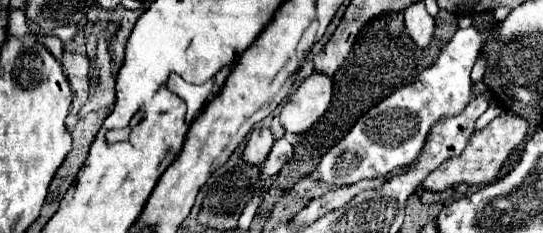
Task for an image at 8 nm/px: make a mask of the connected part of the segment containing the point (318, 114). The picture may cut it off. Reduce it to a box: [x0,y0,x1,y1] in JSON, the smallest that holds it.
[280,72,332,134]

